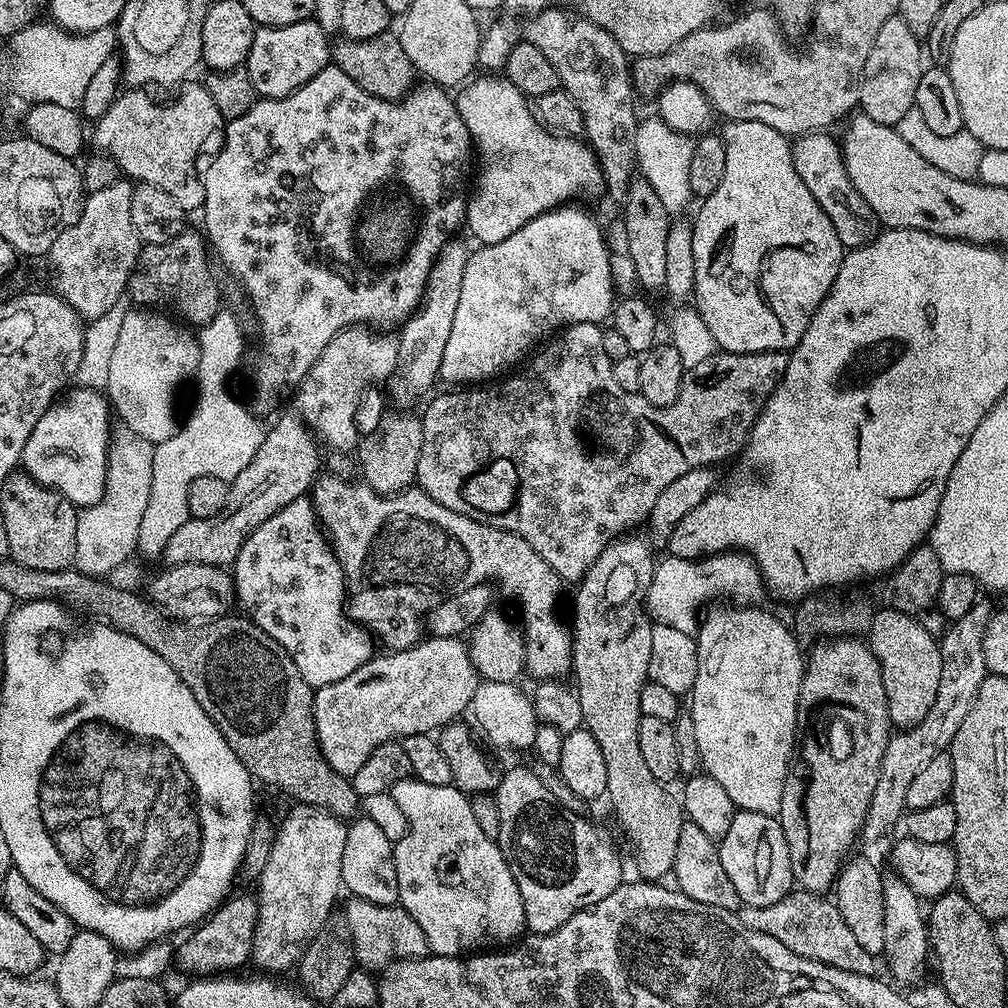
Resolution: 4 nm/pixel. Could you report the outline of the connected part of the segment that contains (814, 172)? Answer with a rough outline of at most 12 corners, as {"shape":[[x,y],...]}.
{"shape":[[827,131],[792,144],[794,170],[846,250],[882,225]]}

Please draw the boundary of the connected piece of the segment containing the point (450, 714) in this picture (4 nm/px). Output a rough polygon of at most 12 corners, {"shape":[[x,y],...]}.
{"shape":[[429,635],[317,687],[320,754],[353,777],[378,746],[435,733],[482,681]]}

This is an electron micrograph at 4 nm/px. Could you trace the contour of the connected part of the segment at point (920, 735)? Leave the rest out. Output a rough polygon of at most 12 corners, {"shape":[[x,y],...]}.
{"shape":[[977,598],[939,637],[922,722],[889,735],[863,839],[880,840],[930,758],[951,749],[985,676]]}

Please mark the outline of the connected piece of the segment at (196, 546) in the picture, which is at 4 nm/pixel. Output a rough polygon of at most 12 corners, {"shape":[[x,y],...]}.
{"shape":[[311,427],[280,428],[277,472],[237,509],[178,526],[163,563],[231,565],[321,471]]}

